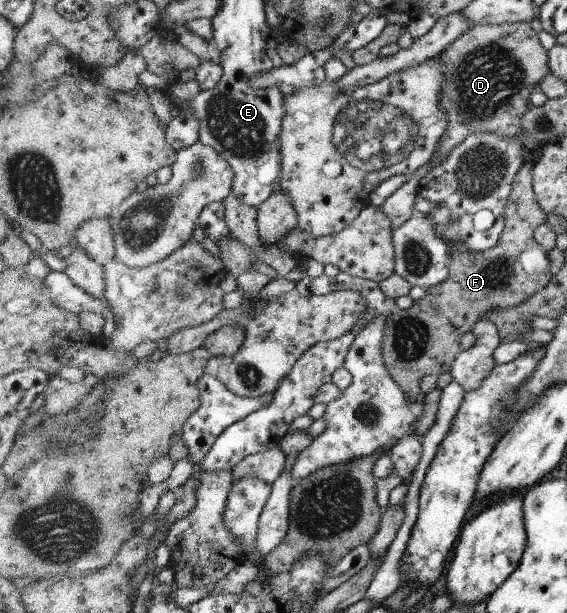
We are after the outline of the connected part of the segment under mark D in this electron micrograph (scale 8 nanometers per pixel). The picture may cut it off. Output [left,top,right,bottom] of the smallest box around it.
[431,22,550,165]

